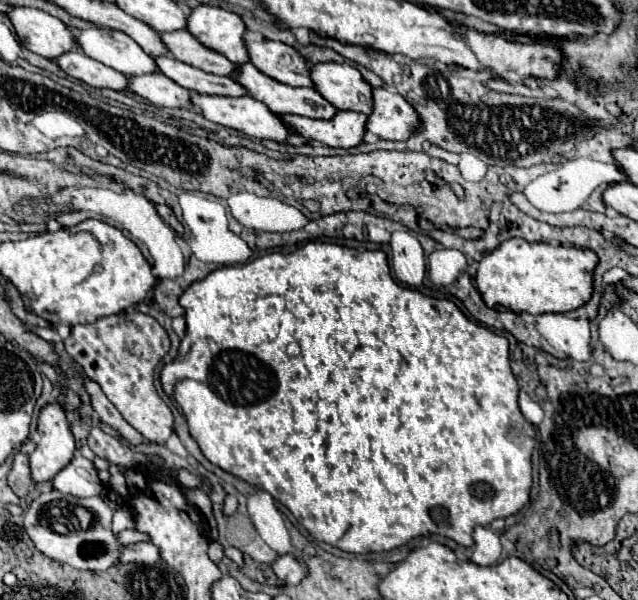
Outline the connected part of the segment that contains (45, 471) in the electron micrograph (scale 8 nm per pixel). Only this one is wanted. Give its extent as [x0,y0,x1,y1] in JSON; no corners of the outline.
[29,402,75,482]

